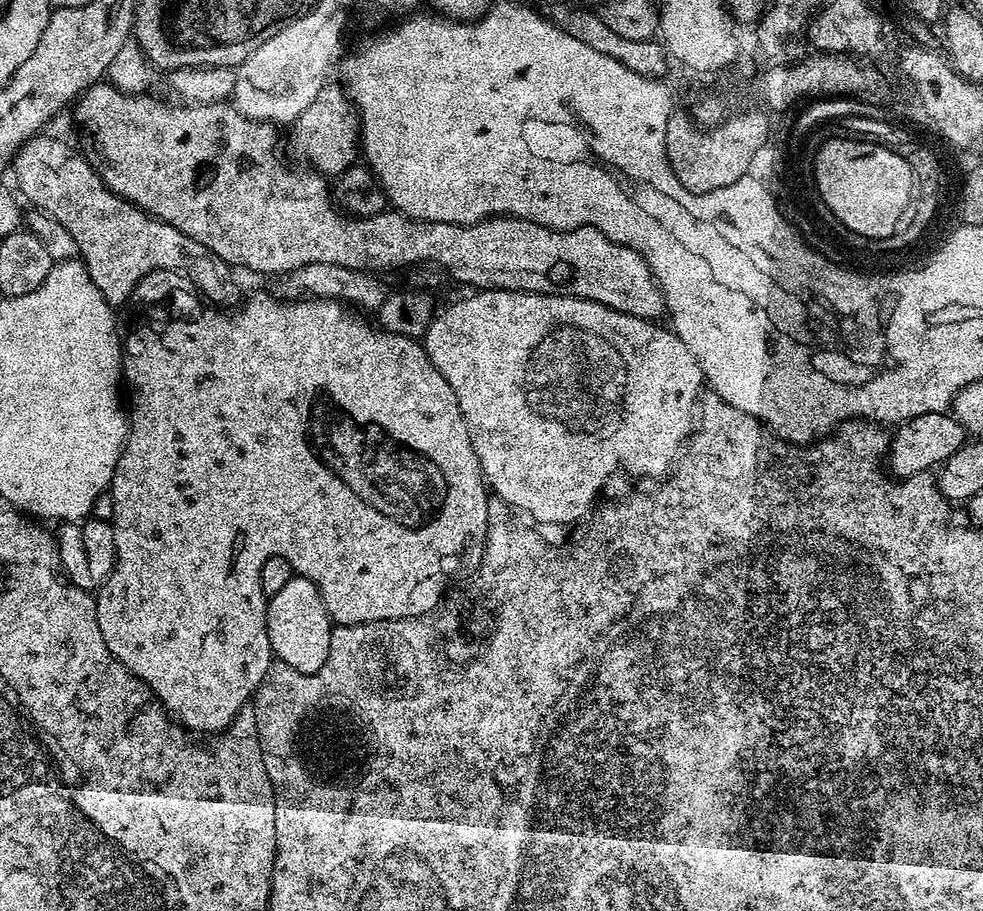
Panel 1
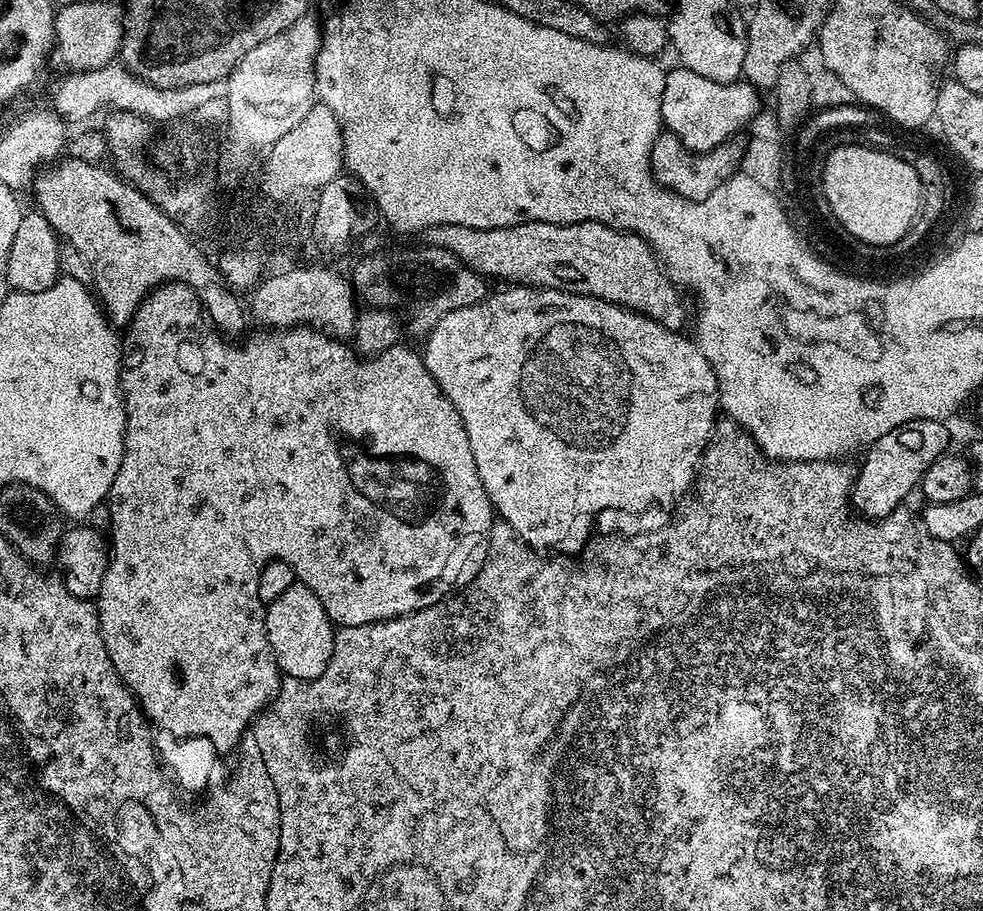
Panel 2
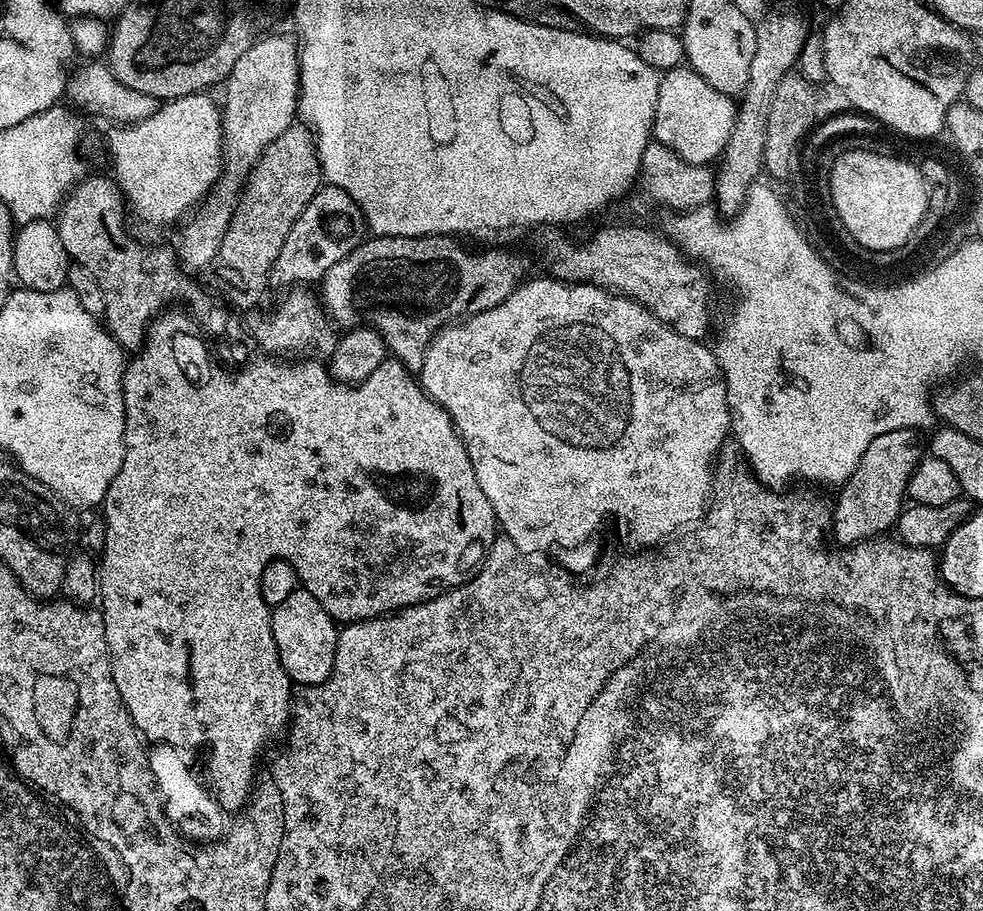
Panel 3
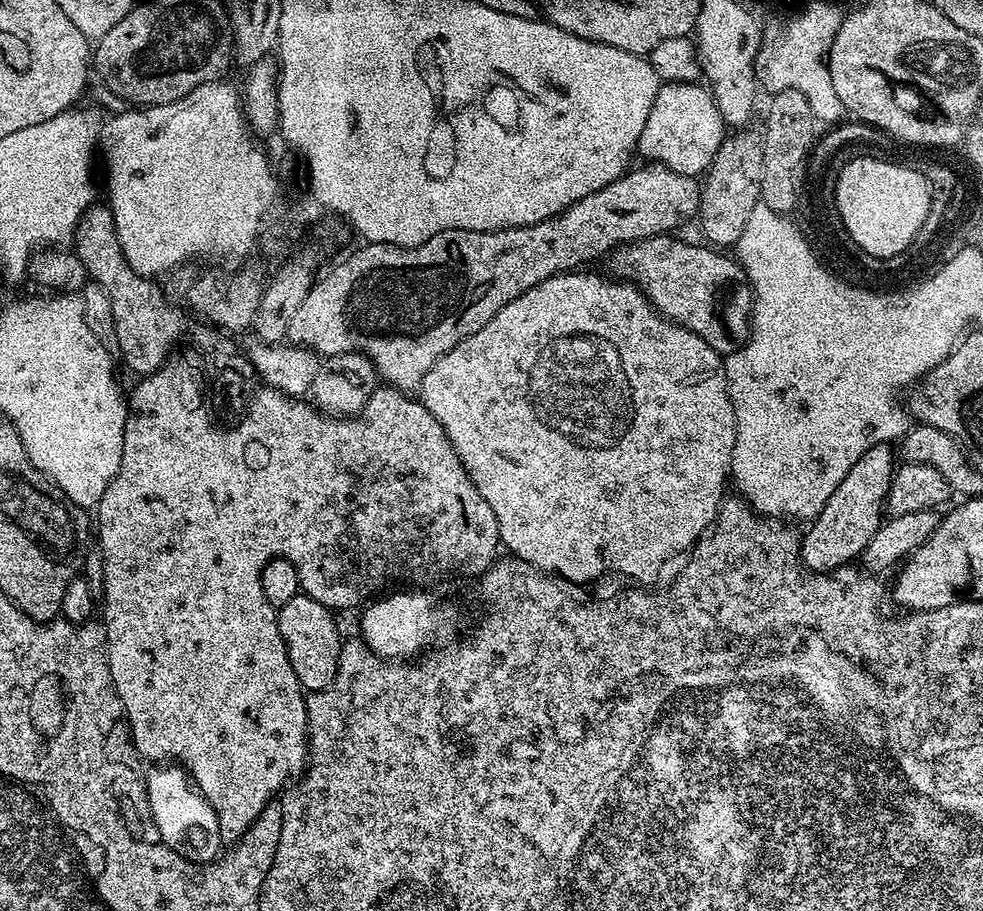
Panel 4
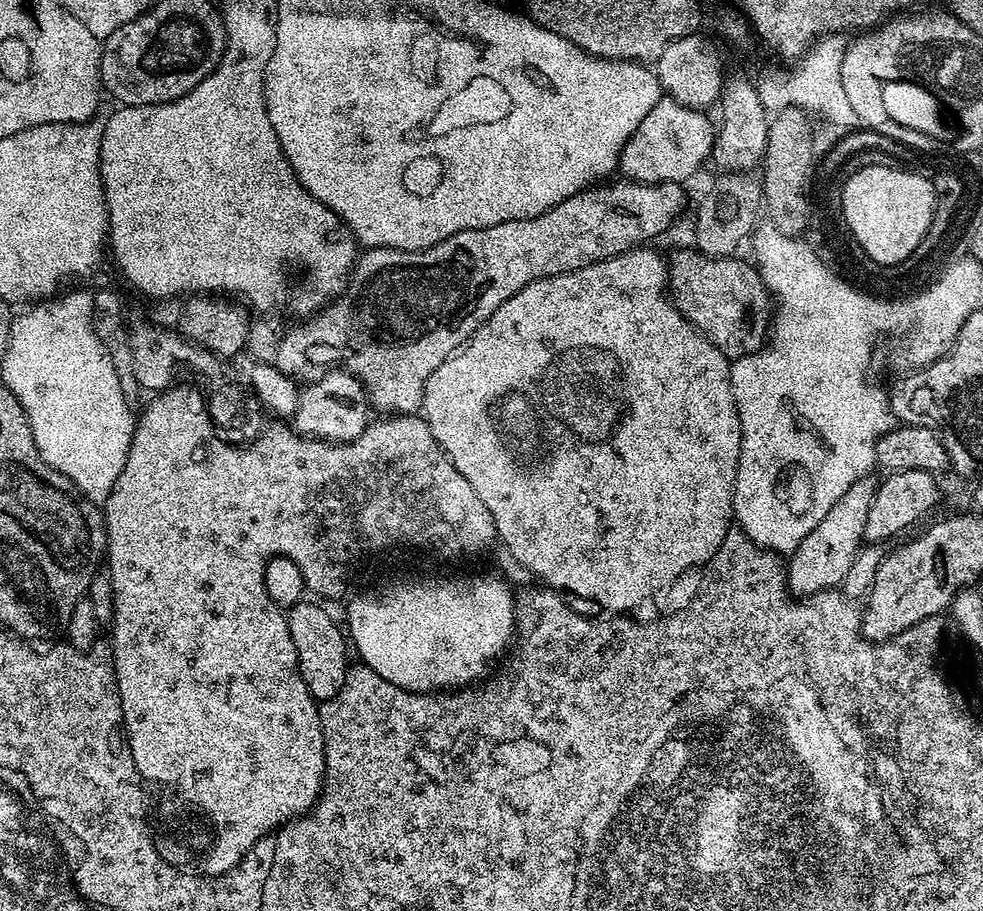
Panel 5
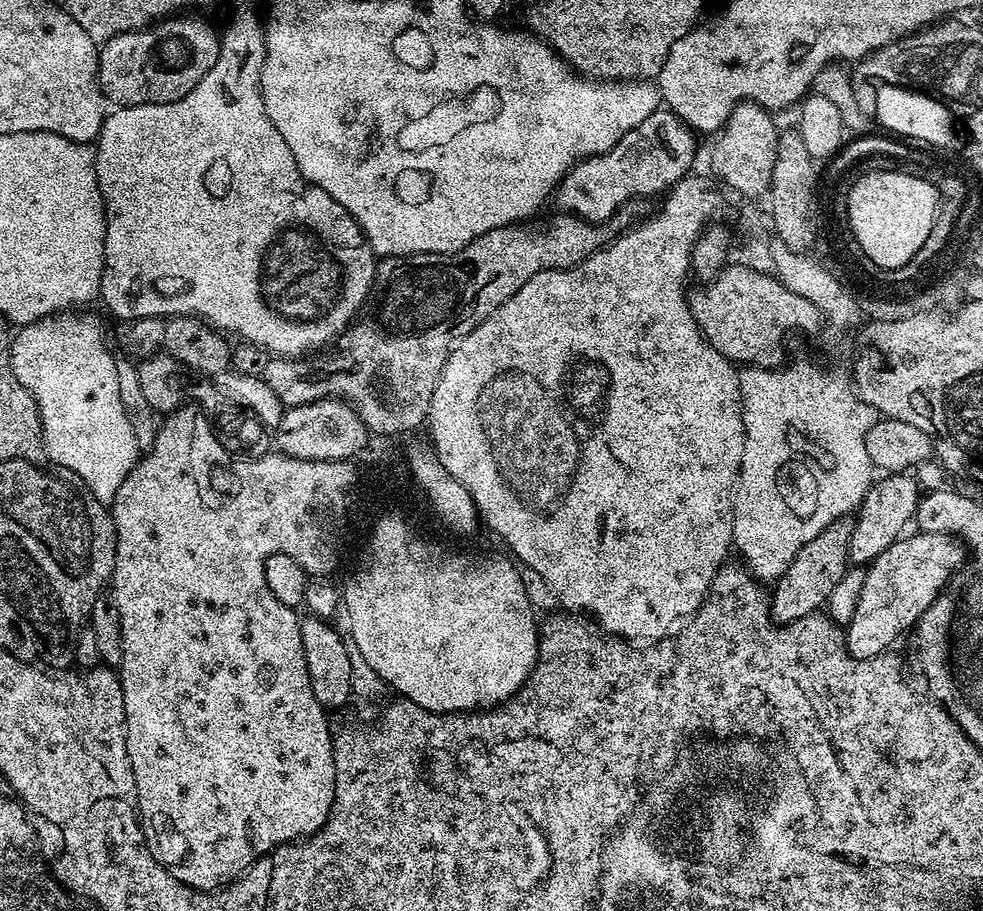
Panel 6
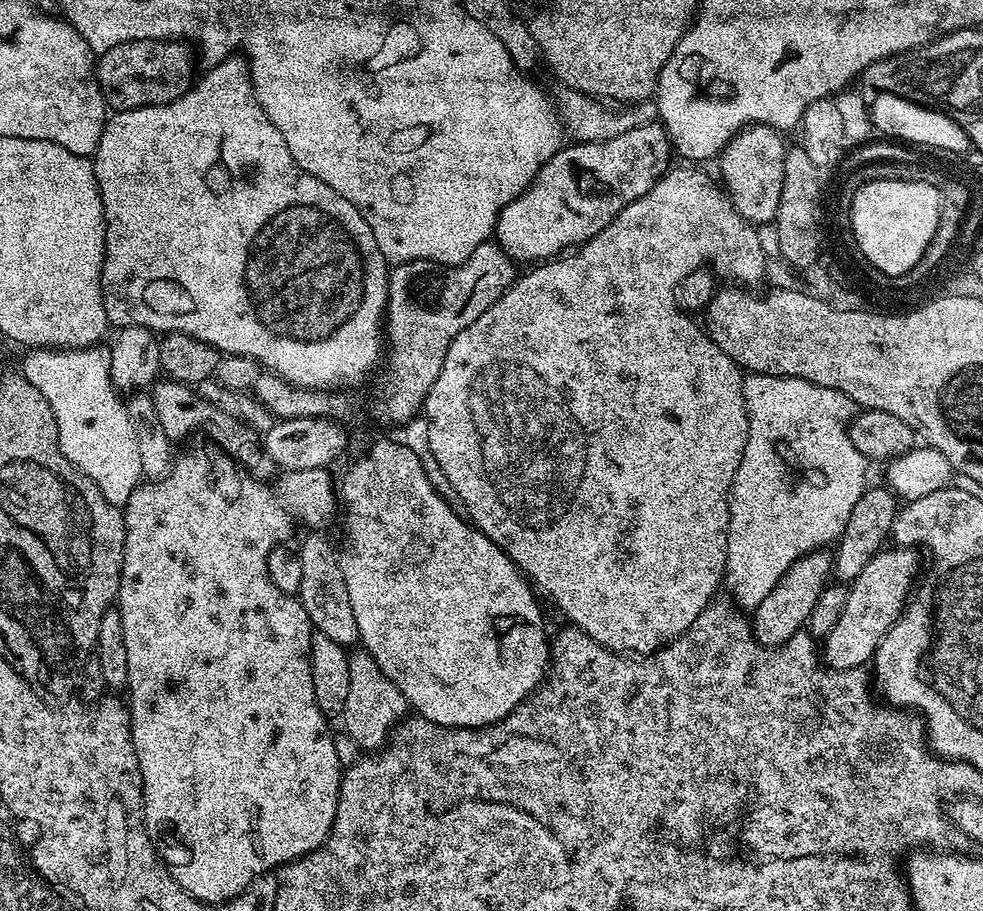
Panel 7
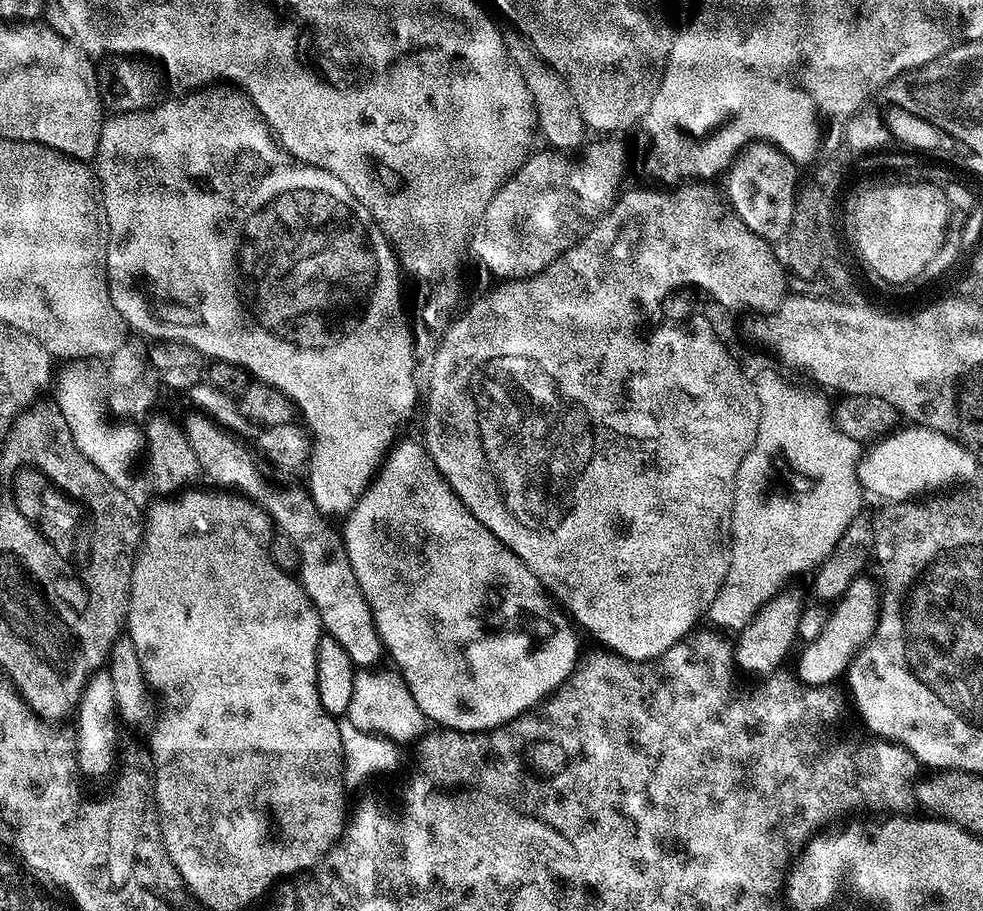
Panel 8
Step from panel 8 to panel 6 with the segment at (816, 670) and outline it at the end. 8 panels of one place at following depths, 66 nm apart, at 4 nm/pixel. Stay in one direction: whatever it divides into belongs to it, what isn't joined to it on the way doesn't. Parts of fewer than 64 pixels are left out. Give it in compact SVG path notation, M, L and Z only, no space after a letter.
M919 530L913 531L913 536L908 536L909 534L901 535L900 539L895 540L890 546L886 546L886 550L882 550L882 554L878 554L878 558L874 558L871 564L867 565L866 571L864 573L864 581L862 582L862 594L858 594L858 606L854 609L854 616L852 621L846 625L846 631L844 632L844 642L848 649L848 655L858 658L859 660L869 660L875 656L883 656L889 651L888 648L900 635L907 633L909 630L915 628L916 623L920 620L920 615L930 607L943 592L945 584L952 579L953 572L957 568L963 565L966 559L966 549L954 536L947 536L946 534L938 534L937 532L922 532Z

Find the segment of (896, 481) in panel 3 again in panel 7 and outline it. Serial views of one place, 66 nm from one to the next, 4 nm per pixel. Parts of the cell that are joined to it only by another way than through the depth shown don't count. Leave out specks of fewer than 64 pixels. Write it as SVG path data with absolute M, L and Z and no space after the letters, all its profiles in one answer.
M828 550L808 552L798 558L798 562L794 562L794 566L790 566L790 570L782 574L782 578L778 578L774 590L770 590L770 594L766 594L762 602L758 602L750 616L752 634L759 644L766 648L777 648L805 627L810 618L810 610L814 610L814 602L818 602L822 590L833 579L832 558L833 553Z

